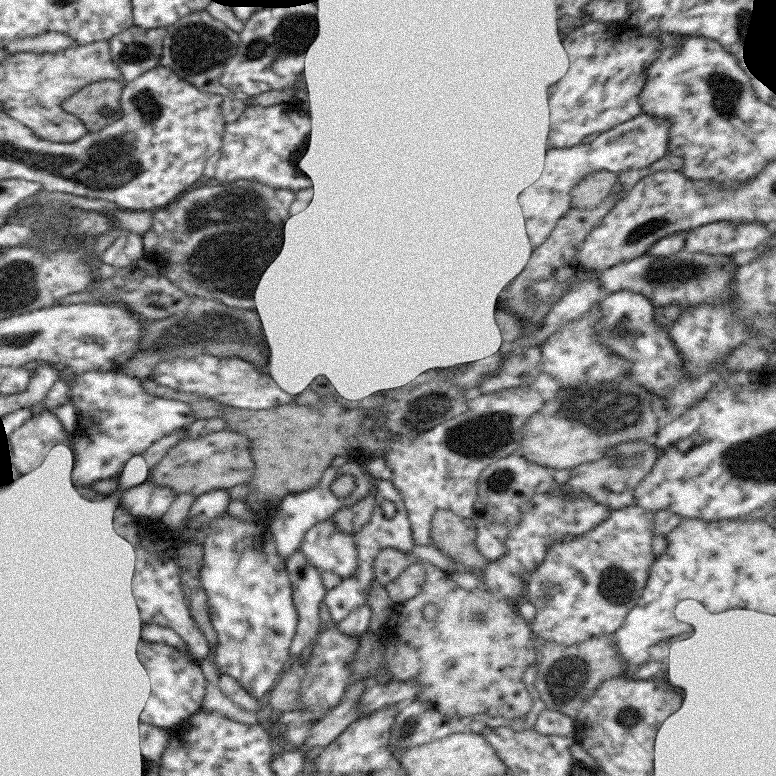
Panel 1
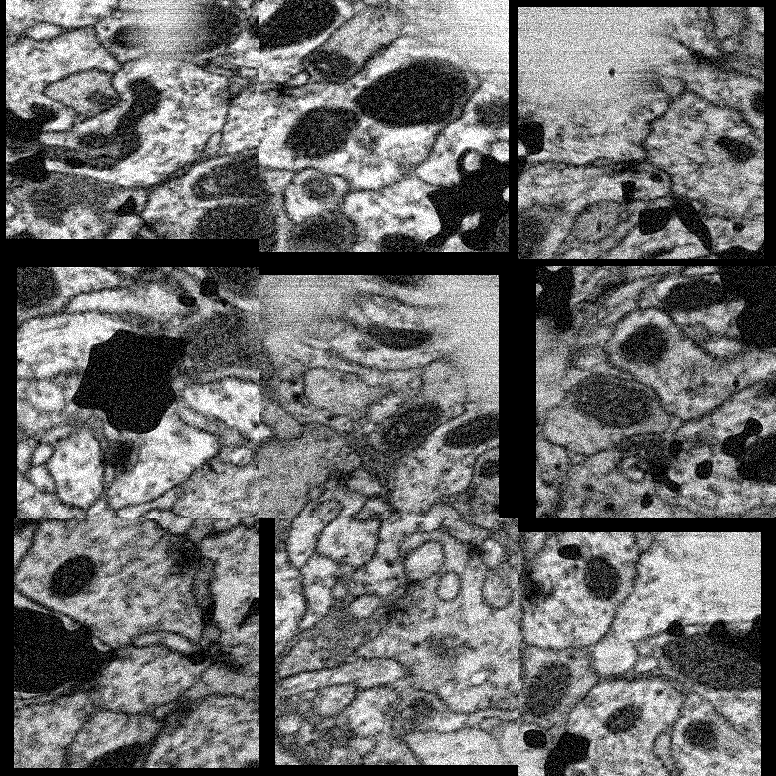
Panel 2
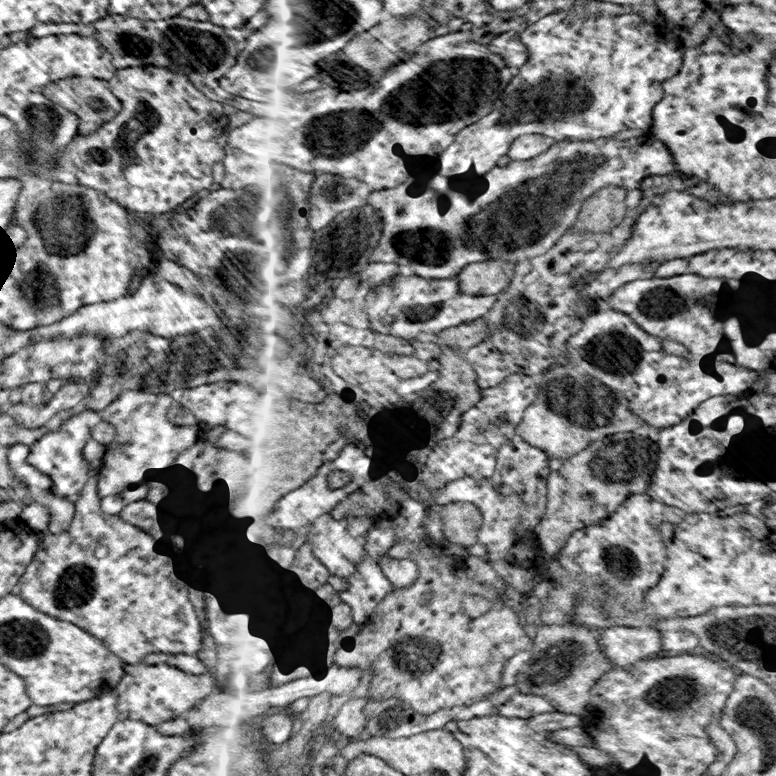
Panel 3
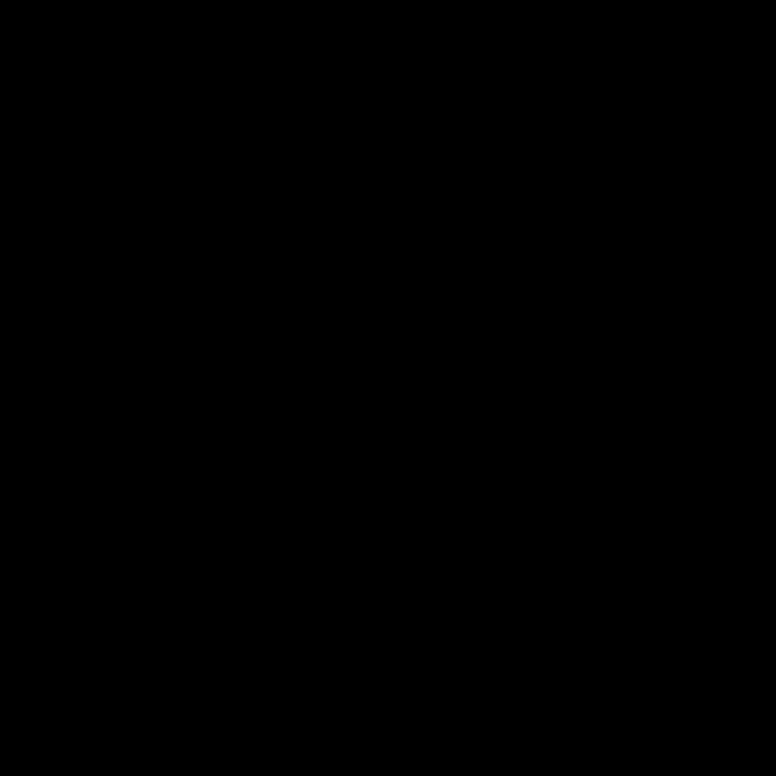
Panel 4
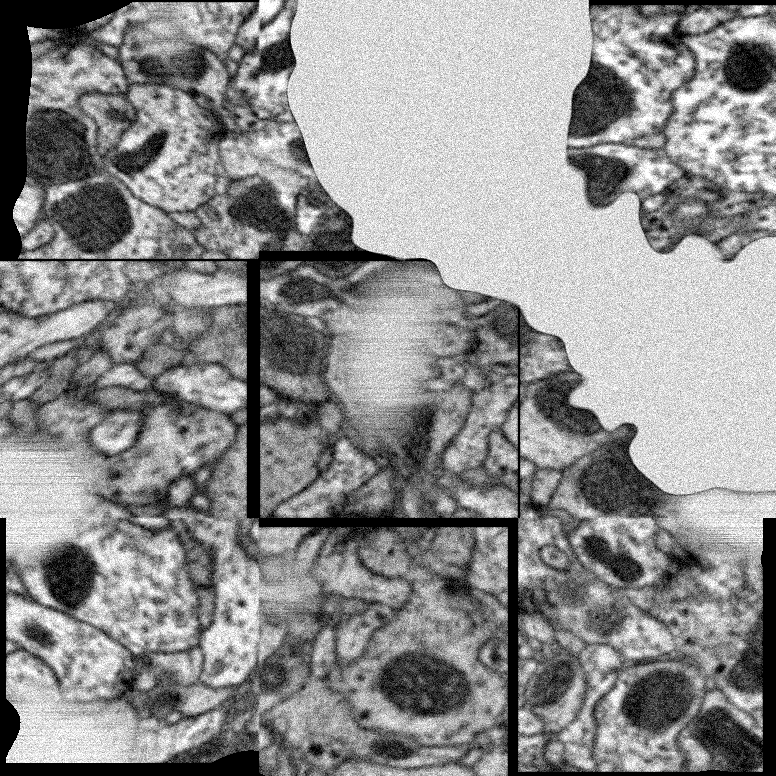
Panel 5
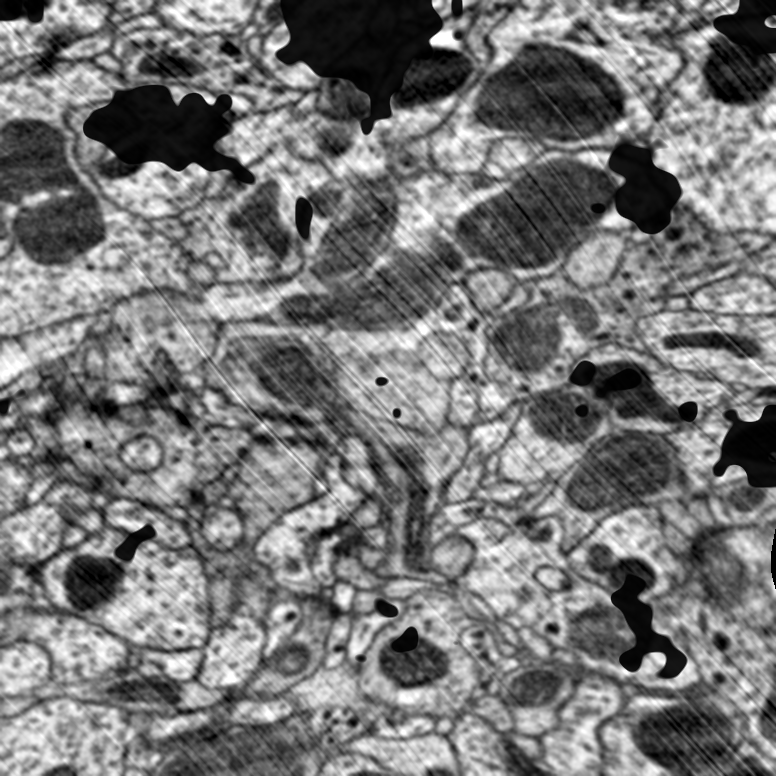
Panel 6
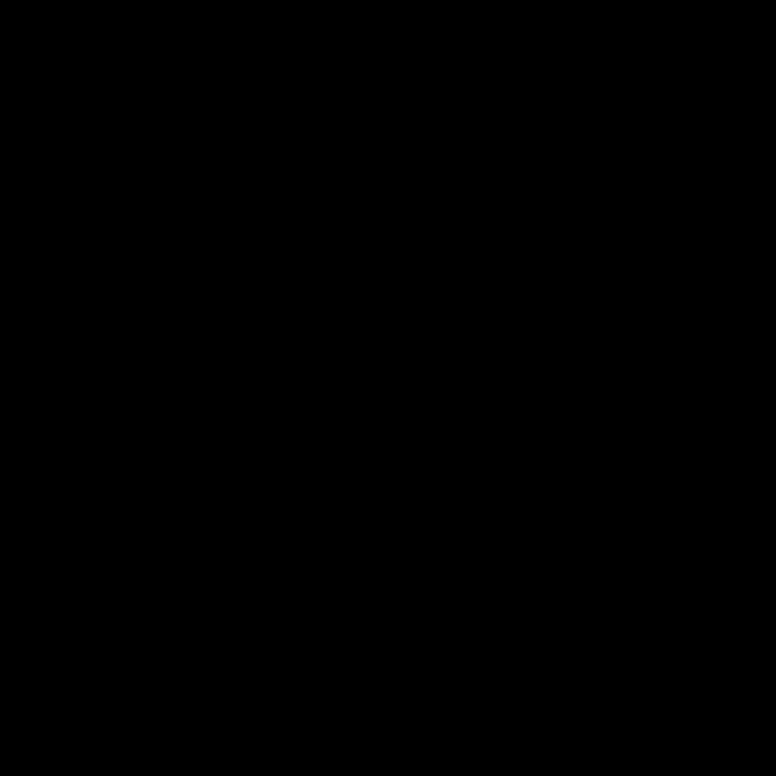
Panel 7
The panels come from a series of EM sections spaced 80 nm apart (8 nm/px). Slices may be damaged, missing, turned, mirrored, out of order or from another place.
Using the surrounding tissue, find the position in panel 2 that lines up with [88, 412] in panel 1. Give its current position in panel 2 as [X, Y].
[126, 439]

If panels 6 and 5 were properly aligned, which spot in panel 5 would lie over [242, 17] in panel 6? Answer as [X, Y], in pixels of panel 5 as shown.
[223, 42]

